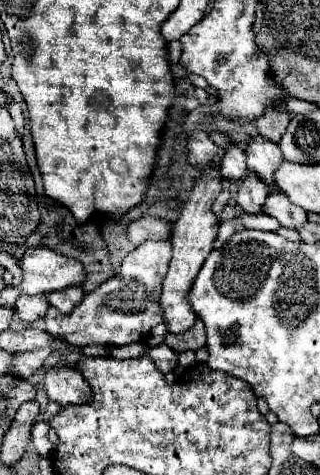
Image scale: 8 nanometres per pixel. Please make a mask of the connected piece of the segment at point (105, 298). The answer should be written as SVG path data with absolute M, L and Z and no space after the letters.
M148 240L140 244L124 258L120 272L90 294L86 294L72 314L62 314L50 306L44 316L46 328L52 334L62 336L78 346L124 346L140 342L156 324L162 322L158 298L162 290L162 280L168 272L170 256L170 240Z

